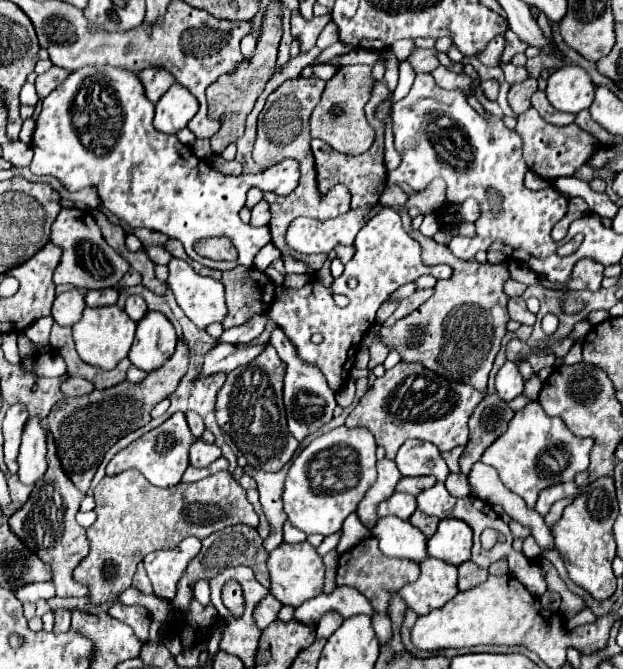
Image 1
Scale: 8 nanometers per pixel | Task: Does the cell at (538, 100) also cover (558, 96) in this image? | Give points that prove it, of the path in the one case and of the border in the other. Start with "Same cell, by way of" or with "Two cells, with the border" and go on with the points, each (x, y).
Two cells, with the border (545, 92), (547, 99), (549, 100), (549, 103), (551, 103), (551, 105), (557, 111), (576, 114)

